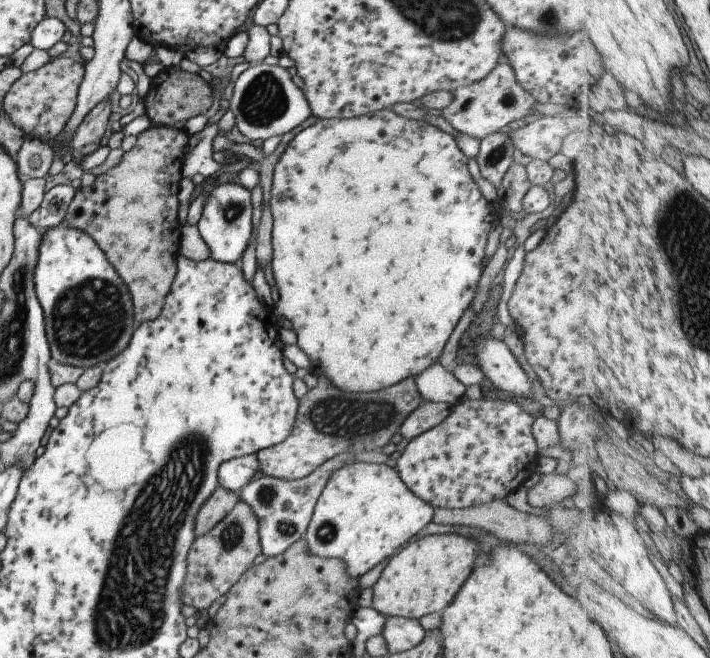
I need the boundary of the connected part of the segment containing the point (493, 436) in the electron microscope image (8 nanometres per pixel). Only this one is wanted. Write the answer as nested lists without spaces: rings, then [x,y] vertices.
[[[462,397],[450,406],[450,410],[443,422],[409,440],[395,458],[397,476],[419,500],[427,502],[432,508],[461,510],[481,506],[504,500],[536,471],[535,435],[531,430],[533,418],[515,401]]]

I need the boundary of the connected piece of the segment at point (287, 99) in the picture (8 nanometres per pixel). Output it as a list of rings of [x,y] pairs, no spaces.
[[[263,62],[249,65],[233,82],[228,110],[233,112],[234,125],[239,133],[250,140],[266,140],[285,134],[311,115],[309,104],[295,86],[287,70],[279,65]]]

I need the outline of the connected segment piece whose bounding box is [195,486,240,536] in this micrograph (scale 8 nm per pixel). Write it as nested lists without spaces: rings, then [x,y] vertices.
[[[223,488],[216,489],[209,495],[209,498],[201,504],[201,510],[197,512],[195,520],[195,536],[201,536],[209,532],[213,526],[219,522],[230,510],[233,510],[234,504],[237,504],[240,496],[235,492],[227,492]]]

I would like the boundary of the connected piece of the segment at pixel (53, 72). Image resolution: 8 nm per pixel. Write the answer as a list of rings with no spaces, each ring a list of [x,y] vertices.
[[[54,57],[39,69],[23,73],[5,92],[2,108],[11,124],[21,130],[25,138],[48,142],[57,138],[75,108],[75,98],[83,78],[83,64],[71,57]]]

